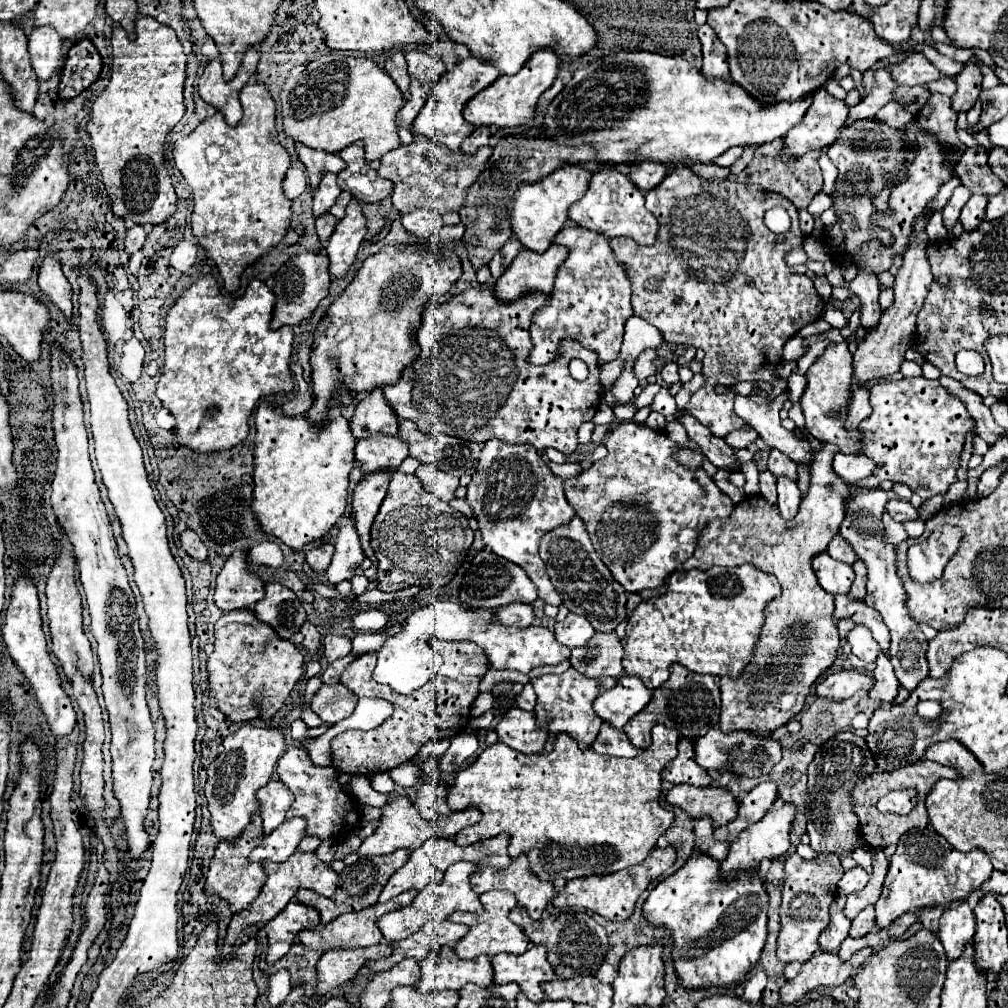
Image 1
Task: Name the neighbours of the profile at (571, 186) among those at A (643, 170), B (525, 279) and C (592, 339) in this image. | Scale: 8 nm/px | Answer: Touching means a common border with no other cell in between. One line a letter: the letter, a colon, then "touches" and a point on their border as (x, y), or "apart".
A: apart
B: touches (536, 252)
C: touches (557, 233)

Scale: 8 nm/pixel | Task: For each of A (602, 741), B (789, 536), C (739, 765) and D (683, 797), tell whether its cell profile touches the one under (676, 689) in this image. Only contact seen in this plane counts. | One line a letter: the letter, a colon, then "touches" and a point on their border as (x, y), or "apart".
A: touches (630, 741)
B: touches (721, 701)
C: touches (705, 733)
D: apart

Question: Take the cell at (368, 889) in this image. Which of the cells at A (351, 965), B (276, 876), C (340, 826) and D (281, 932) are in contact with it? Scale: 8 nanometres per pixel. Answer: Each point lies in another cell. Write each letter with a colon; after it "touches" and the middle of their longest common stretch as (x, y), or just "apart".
A: apart
B: touches (318, 893)
C: apart
D: touches (311, 908)

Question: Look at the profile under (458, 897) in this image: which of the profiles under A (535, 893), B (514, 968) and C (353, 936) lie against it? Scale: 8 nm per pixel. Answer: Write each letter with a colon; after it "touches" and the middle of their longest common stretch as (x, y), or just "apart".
A: touches (470, 884)
B: apart
C: touches (392, 911)

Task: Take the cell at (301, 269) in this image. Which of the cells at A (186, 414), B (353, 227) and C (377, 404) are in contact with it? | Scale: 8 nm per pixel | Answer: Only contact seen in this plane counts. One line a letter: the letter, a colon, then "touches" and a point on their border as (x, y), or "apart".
A: touches (272, 314)
B: touches (328, 264)
C: apart

